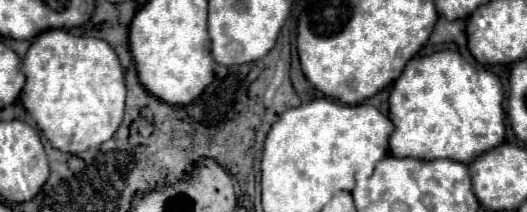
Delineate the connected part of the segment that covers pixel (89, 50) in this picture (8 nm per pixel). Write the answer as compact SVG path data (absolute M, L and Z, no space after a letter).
M67 30L39 34L23 58L27 82L19 101L61 152L79 154L107 142L125 112L125 76L115 50L99 38L79 38Z

